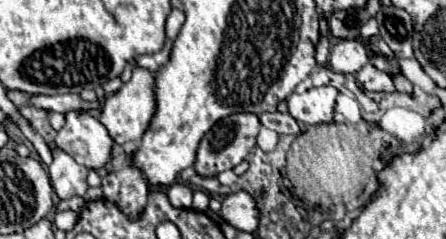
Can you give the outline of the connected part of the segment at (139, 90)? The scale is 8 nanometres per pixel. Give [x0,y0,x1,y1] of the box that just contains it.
[100,67,156,145]

